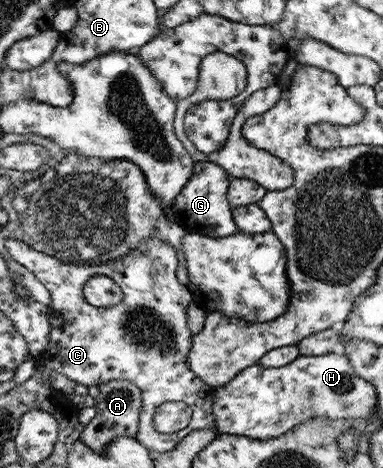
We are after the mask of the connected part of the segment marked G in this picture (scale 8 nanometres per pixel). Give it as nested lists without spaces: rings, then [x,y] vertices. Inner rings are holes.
[[[200,161],[195,165],[195,171],[188,181],[187,187],[175,201],[173,213],[175,222],[190,233],[208,237],[228,237],[238,234],[238,228],[232,219],[234,211],[230,211],[226,191],[228,191],[228,173],[222,166],[208,161]]]

